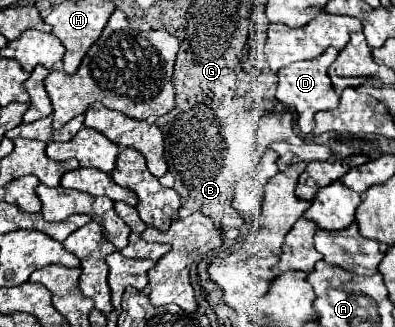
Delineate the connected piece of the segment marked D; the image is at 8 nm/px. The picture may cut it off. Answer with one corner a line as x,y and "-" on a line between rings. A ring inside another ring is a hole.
328,47
318,59
298,61
298,63
292,63
290,67
284,67
282,71
278,71
276,99
286,107
296,109
298,127
302,133
310,133
314,129
314,113
338,107
338,95
330,83
330,77
328,77
328,67
336,61
336,57
338,57
338,49

